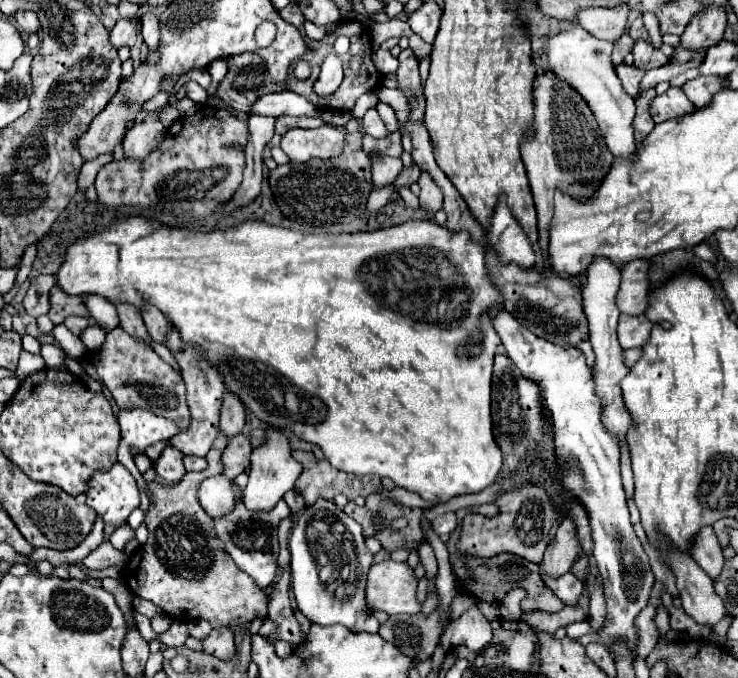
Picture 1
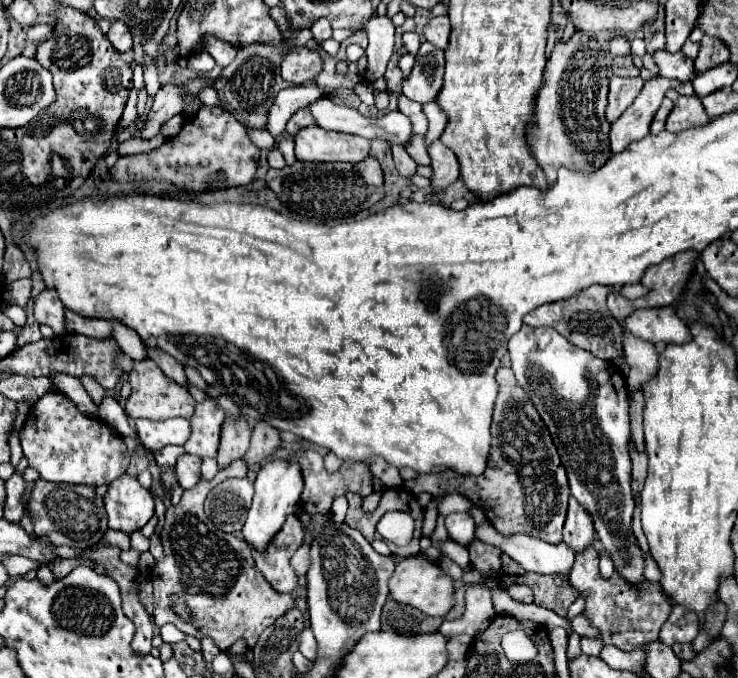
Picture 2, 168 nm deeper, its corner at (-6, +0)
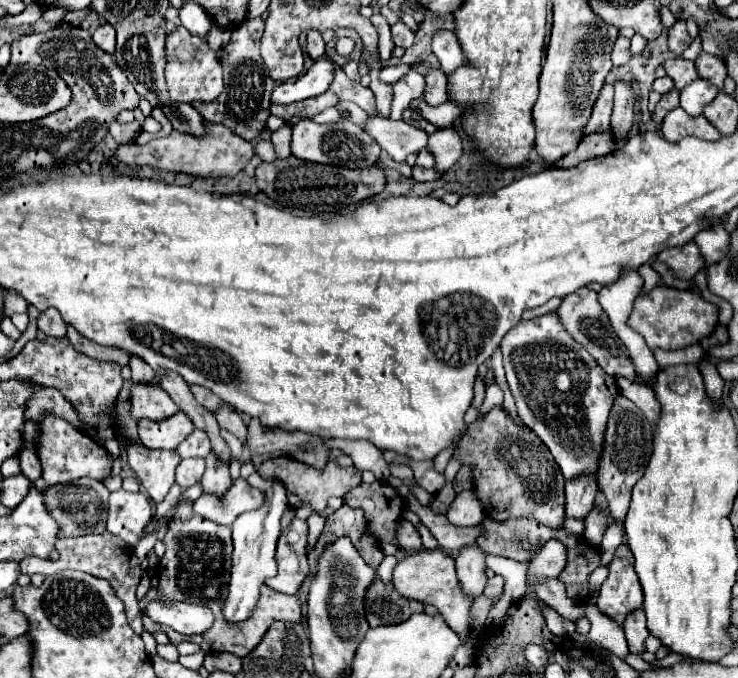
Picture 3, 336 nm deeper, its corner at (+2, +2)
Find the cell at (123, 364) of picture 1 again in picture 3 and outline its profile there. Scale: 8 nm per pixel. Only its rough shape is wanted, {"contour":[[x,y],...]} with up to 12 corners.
{"contour":[[133,385],[131,415],[163,421],[179,407],[153,385]]}

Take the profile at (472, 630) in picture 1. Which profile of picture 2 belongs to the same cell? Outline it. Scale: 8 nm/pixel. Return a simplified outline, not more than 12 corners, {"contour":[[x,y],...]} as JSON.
{"contour":[[473,585],[465,595],[465,613],[443,621],[445,639],[481,635],[493,621],[491,593]]}

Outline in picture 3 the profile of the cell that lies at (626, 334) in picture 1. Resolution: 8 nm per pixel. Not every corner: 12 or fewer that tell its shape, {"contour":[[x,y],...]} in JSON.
{"contour":[[657,285],[627,319],[653,349],[711,335],[719,307]]}

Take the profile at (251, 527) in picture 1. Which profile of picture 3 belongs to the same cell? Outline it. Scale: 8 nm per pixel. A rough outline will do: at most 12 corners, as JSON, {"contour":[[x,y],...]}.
{"contour":[[295,519],[277,543],[275,591],[295,595],[309,575],[307,521]]}

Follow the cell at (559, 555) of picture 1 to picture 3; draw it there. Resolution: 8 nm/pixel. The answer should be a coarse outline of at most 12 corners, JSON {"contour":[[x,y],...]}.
{"contour":[[591,475],[567,479],[567,517],[583,519],[595,505]]}

